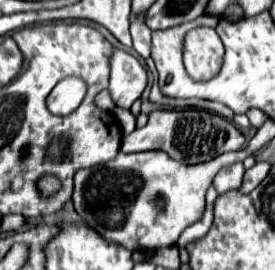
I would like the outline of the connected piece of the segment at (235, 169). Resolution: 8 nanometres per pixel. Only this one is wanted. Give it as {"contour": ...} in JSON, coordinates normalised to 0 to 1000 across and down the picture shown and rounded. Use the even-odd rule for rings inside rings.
{"contour":[[[851,604],[844,619],[800,626],[793,648],[778,656],[771,685],[785,693],[793,715],[822,715],[822,707],[844,707],[844,700],[865,700],[880,685],[880,656],[887,656],[887,611]]]}

